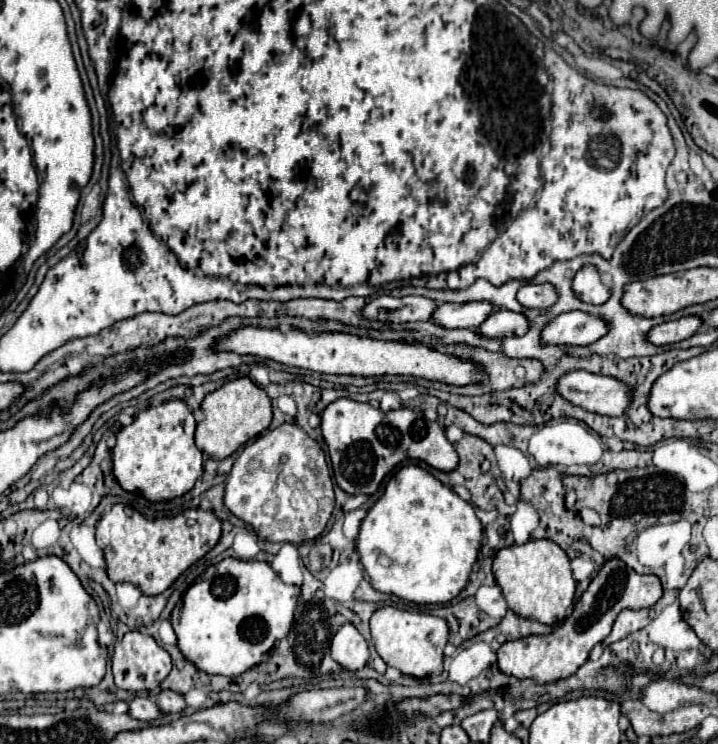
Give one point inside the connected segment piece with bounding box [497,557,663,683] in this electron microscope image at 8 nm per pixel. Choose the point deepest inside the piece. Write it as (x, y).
(545, 658)

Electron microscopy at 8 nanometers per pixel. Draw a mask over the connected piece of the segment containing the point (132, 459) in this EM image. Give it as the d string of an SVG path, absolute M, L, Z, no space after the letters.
M173 399L157 407L147 407L135 415L135 421L117 433L117 445L113 449L113 473L125 491L141 491L149 501L167 501L187 493L195 481L203 475L203 453L195 441L195 417L185 401Z

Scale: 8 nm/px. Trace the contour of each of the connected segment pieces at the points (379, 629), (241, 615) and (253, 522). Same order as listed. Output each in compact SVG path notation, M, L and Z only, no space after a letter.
M384 606L377 609L371 617L371 637L375 651L381 659L399 669L403 675L411 677L429 677L439 675L443 671L443 647L447 643L449 627L447 621L433 615L411 613L393 606Z
M223 559L217 565L207 567L207 571L185 591L181 607L173 613L171 625L177 635L177 645L185 659L189 659L197 669L209 675L241 675L253 665L261 663L273 645L289 633L293 623L293 609L297 605L299 587L287 585L277 577L269 563L263 561L243 561L243 559Z
M283 423L275 431L269 431L255 441L247 443L233 463L231 473L227 475L225 483L225 505L227 509L249 523L259 539L265 541L289 541L289 543L301 543L311 541L319 537L333 513L335 507L335 495L333 495L333 483L329 475L329 467L323 455L323 449L315 439L311 439L299 425L295 423Z

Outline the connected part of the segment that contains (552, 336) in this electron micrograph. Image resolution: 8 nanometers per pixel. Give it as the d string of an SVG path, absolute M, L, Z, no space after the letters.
M569 311L547 323L541 337L551 345L589 345L609 331L605 319L585 311Z

